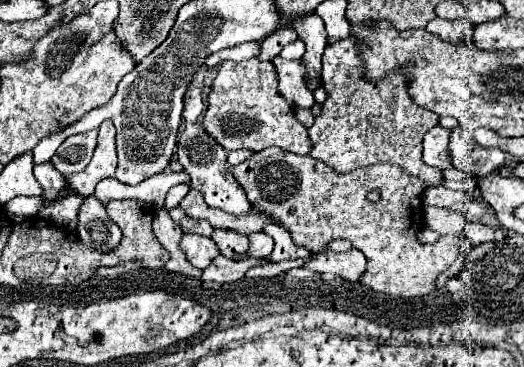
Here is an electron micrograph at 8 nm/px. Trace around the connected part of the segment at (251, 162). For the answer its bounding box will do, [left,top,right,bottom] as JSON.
[180,148,466,298]

